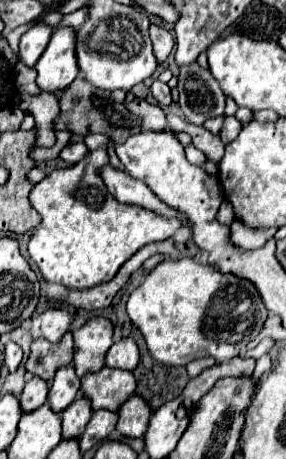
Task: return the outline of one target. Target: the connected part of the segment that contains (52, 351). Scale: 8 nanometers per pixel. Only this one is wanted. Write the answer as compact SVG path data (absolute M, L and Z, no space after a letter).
M65 333L61 343L53 345L45 339L35 339L31 345L31 353L25 361L27 373L41 377L43 381L51 381L57 373L57 369L71 365L73 361L73 337L71 333Z

